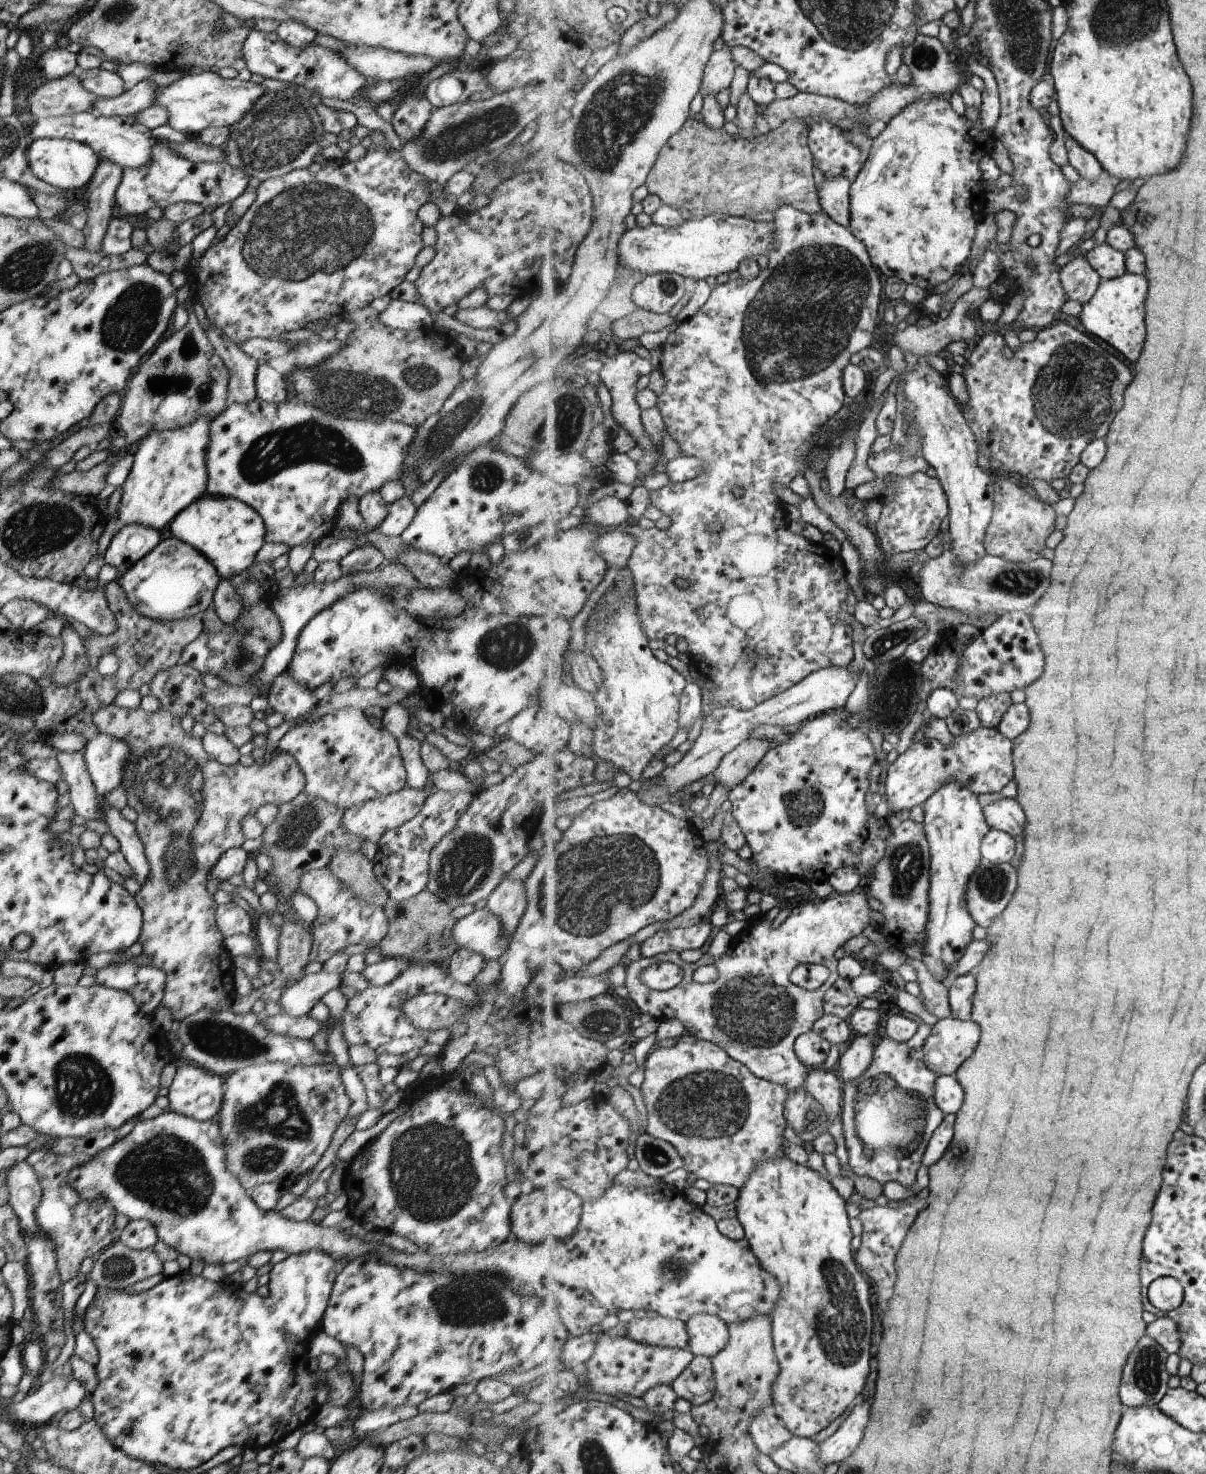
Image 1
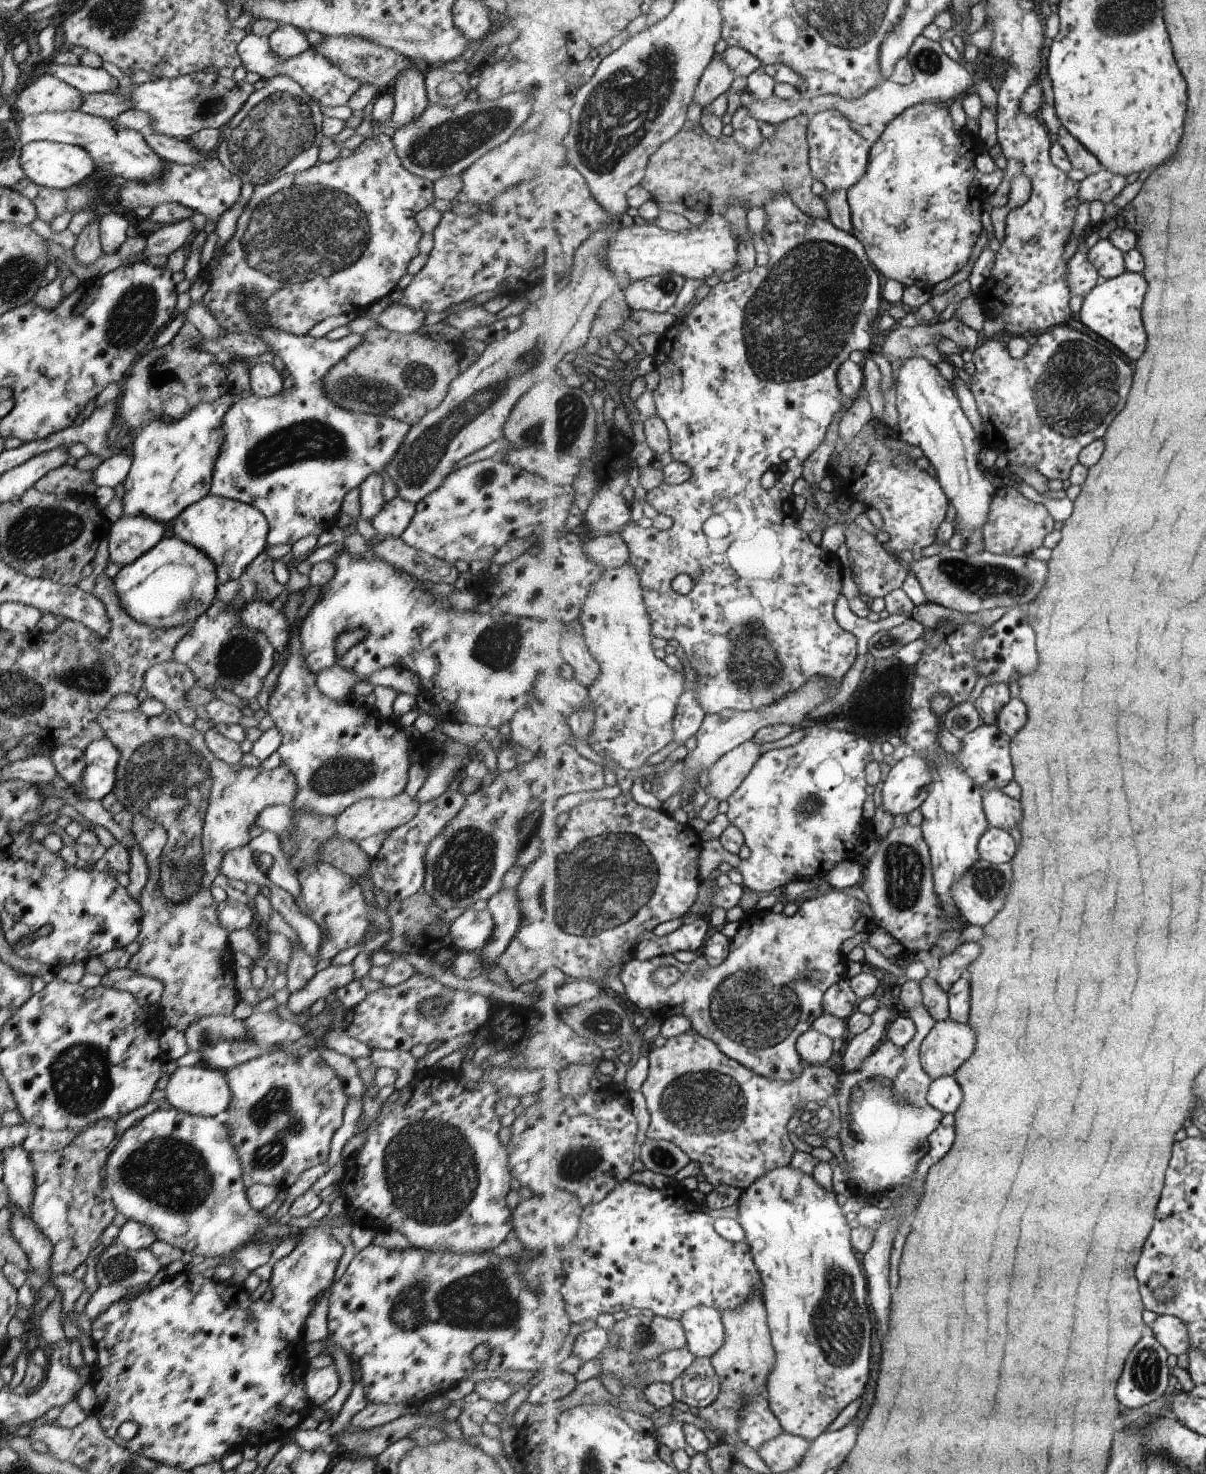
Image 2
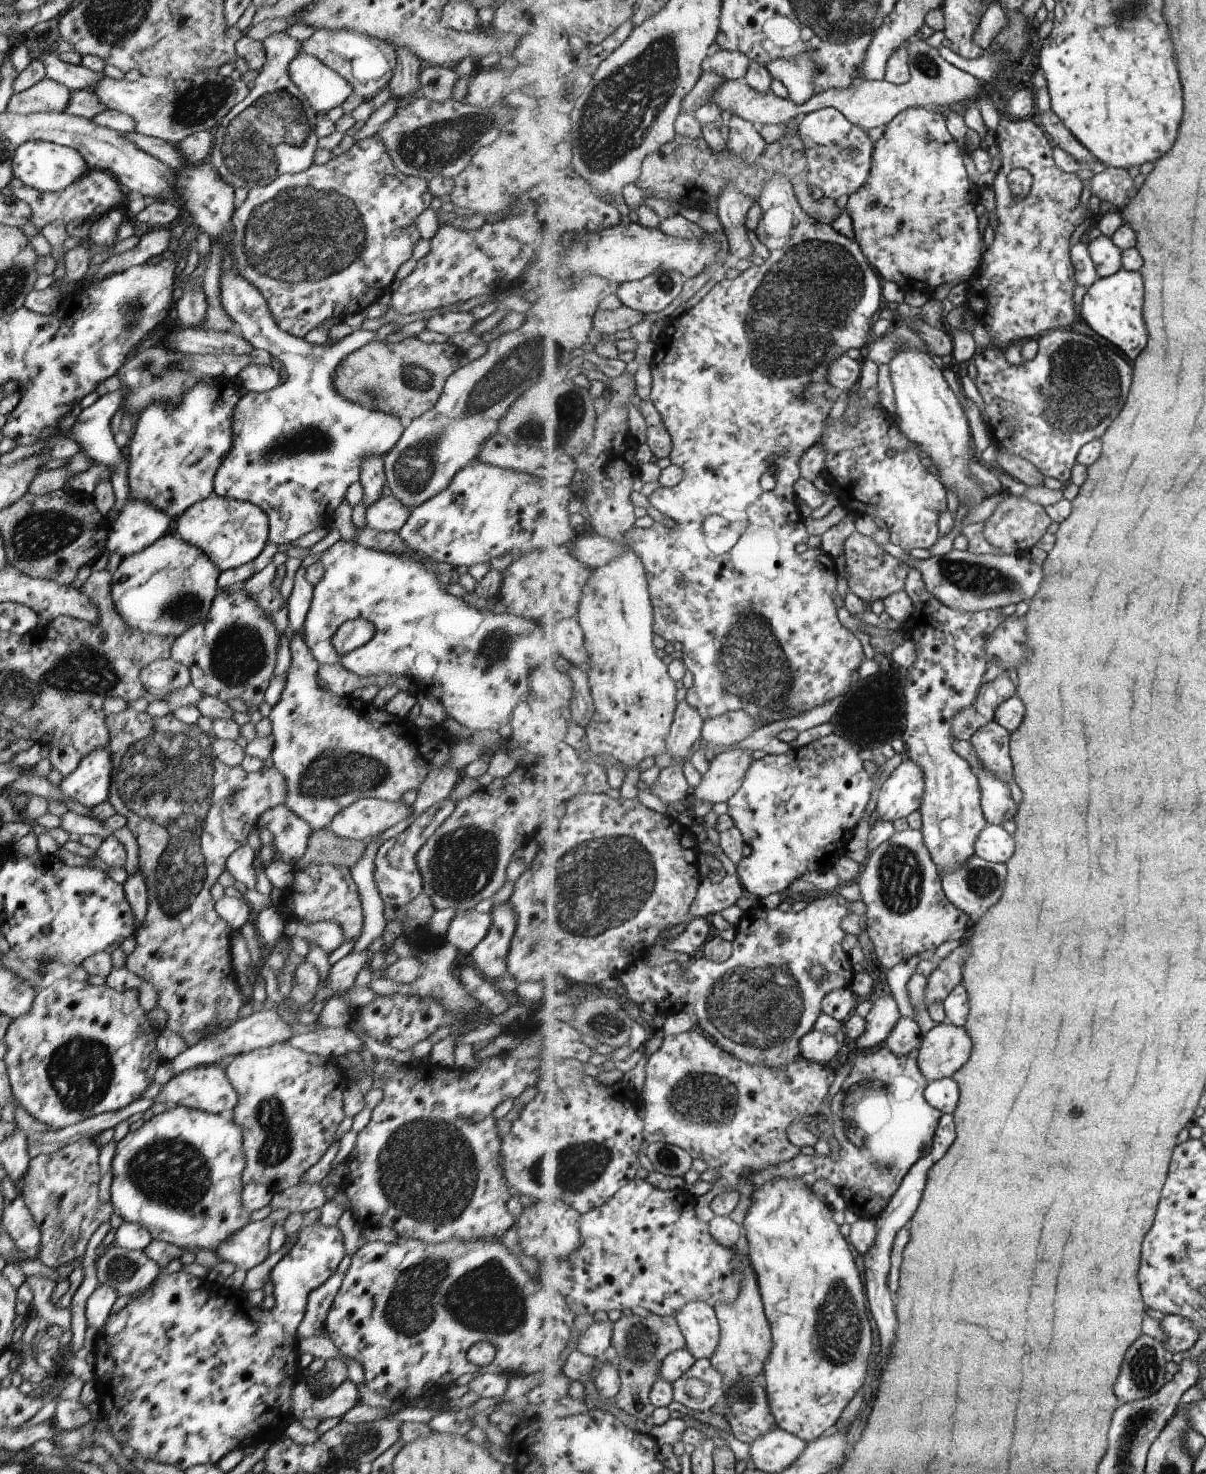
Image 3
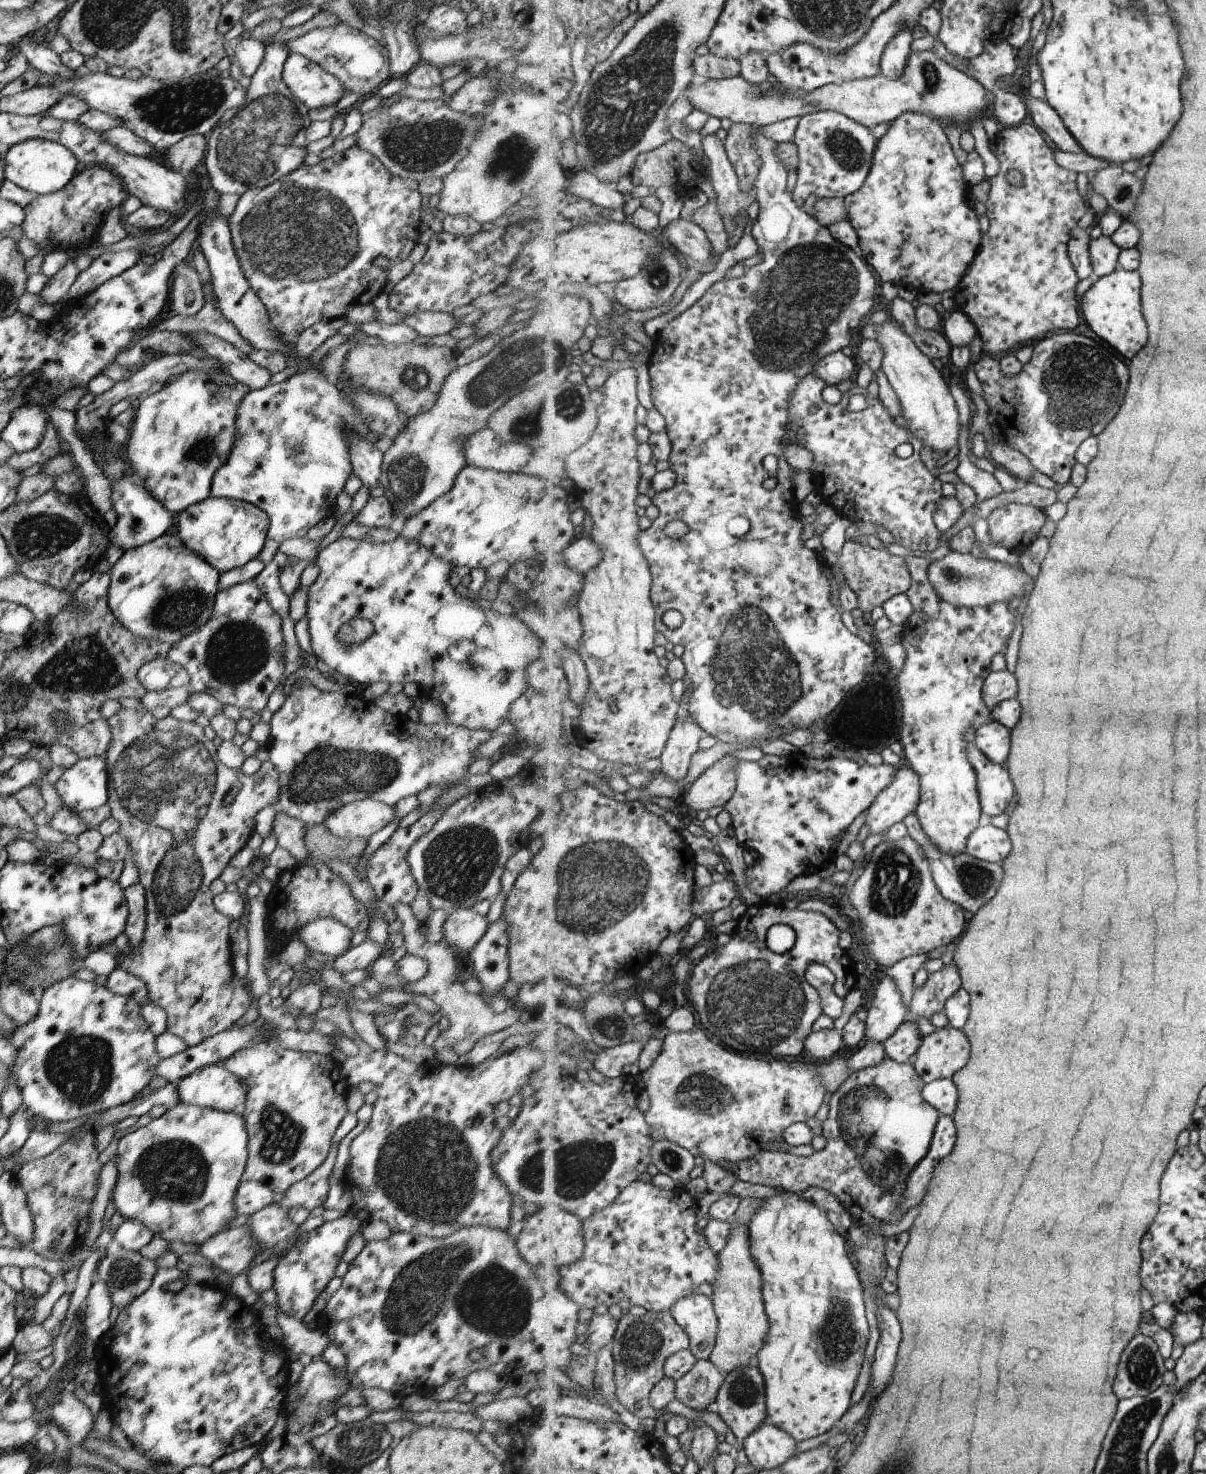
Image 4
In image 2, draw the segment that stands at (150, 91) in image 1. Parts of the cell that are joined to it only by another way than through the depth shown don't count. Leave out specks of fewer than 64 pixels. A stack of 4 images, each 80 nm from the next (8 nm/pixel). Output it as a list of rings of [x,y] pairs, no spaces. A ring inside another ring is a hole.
[[[85,93],[82,94],[82,103],[79,111],[101,117],[115,119],[121,113],[133,109],[132,102],[119,93]]]

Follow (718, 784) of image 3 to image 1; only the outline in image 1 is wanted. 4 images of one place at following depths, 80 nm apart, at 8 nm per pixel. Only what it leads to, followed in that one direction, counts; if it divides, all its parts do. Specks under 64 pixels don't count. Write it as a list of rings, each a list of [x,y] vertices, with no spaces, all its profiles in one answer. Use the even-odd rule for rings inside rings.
[[[751,737],[744,740],[735,750],[722,758],[719,766],[712,773],[715,782],[729,787],[730,790],[735,788],[755,770],[770,751],[769,748],[771,748],[771,741],[767,739]]]

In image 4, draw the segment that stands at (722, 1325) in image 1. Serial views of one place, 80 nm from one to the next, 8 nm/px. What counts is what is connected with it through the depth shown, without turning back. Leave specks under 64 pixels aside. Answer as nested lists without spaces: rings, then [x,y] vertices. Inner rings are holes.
[[[691,1295],[676,1302],[670,1310],[690,1338],[690,1349],[698,1360],[710,1360],[716,1348],[719,1318],[712,1297]]]

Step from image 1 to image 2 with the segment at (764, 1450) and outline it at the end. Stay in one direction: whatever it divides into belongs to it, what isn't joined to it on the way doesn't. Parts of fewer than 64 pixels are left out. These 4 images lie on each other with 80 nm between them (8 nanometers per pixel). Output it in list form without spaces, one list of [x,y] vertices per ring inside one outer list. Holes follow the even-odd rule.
[[[763,1395],[756,1399],[746,1399],[746,1408],[742,1413],[742,1424],[740,1437],[755,1451],[785,1432],[779,1418],[771,1410],[767,1396]]]

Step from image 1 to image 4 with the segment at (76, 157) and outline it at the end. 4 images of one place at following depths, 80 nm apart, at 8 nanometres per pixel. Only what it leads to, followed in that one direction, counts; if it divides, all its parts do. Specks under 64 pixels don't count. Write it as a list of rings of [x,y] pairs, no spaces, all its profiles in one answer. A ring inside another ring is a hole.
[[[31,139],[8,147],[4,156],[4,178],[22,189],[44,195],[61,190],[76,173],[77,159],[63,145],[43,139]]]

